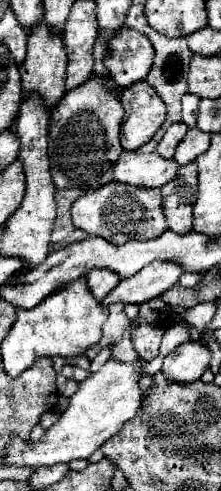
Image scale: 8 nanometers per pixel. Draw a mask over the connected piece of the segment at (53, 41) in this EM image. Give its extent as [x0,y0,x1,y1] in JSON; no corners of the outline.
[19,18,67,108]

